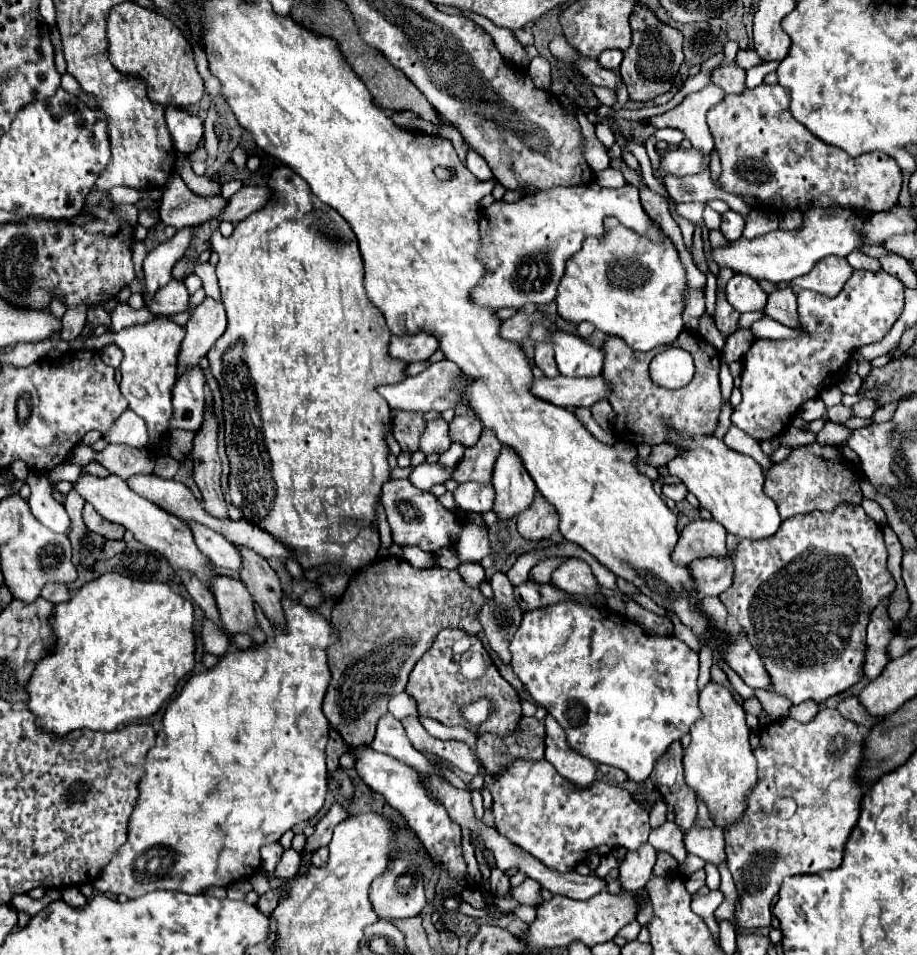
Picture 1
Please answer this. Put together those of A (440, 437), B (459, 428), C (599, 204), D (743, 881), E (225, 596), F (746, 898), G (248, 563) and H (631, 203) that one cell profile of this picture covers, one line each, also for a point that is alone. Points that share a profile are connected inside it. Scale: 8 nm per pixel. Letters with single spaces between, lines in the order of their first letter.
A
B
C H
D F
E
G

